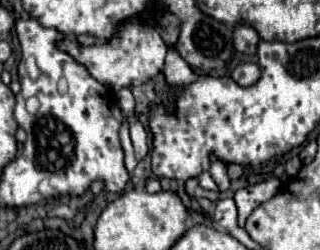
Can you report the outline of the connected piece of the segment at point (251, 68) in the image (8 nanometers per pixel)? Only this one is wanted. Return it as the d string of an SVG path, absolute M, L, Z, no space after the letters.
M242 63L234 69L234 81L242 87L248 87L260 79L260 67L256 63Z

